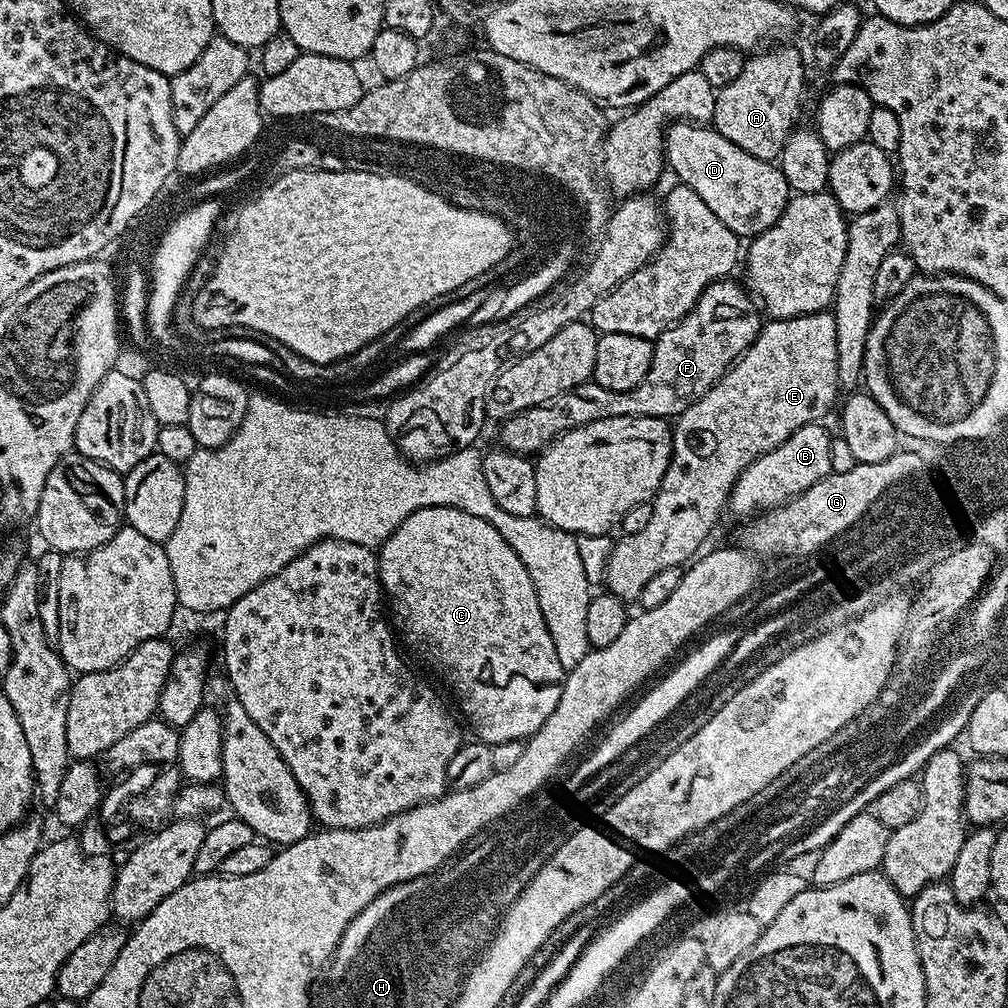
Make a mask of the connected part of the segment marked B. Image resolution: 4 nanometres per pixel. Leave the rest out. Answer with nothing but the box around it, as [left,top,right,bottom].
[727,423,833,518]

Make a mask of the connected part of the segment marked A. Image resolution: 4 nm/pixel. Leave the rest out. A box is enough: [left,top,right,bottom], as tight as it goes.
[711,46,804,161]

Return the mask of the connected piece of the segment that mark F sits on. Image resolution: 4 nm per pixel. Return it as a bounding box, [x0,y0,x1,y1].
[499,278,762,457]

